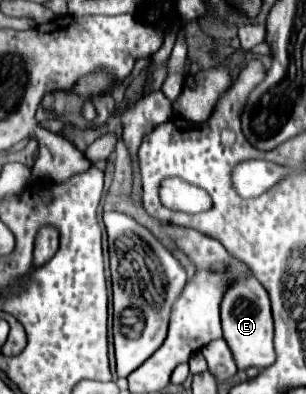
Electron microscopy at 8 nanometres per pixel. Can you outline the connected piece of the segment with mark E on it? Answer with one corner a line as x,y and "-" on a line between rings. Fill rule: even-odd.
254,277
236,281
224,295
222,301
222,329
224,329
224,339
228,347
232,349
234,361
238,369
248,369
248,367
258,367
266,369
276,361
276,351
272,345
272,311
270,311
270,299
266,289
256,281

